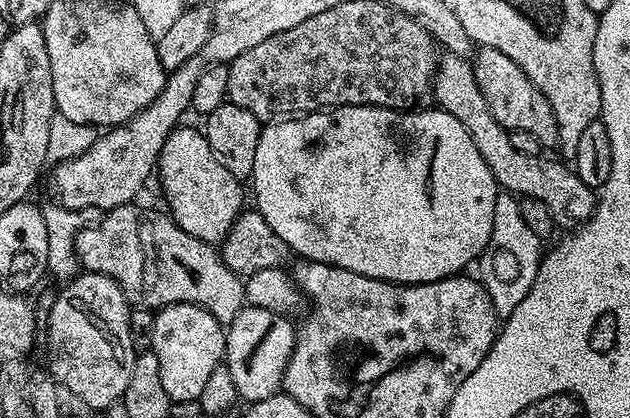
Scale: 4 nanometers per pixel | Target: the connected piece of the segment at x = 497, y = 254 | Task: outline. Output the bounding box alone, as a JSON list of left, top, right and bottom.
[480,192,544,319]

